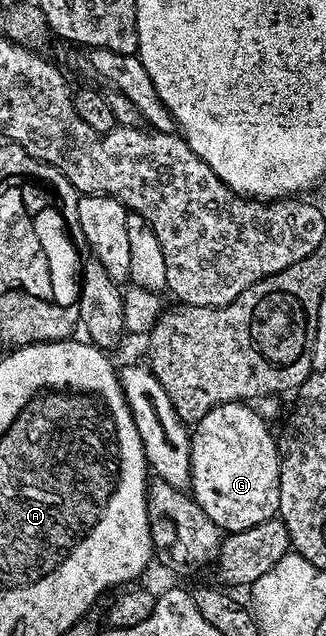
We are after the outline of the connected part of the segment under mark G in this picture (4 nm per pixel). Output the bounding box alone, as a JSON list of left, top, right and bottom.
[190,402,280,532]

